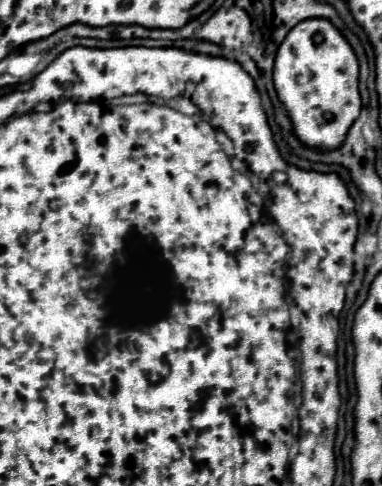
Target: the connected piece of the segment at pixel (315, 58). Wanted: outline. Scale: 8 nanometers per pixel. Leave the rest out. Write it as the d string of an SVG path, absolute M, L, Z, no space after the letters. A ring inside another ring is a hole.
M306 19L300 21L282 41L276 63L274 63L274 87L278 93L280 103L284 105L294 135L310 149L322 149L322 151L334 151L342 141L346 139L346 133L350 125L356 121L362 109L360 93L358 93L358 59L348 45L348 41L342 37L342 33L328 21L328 19Z

